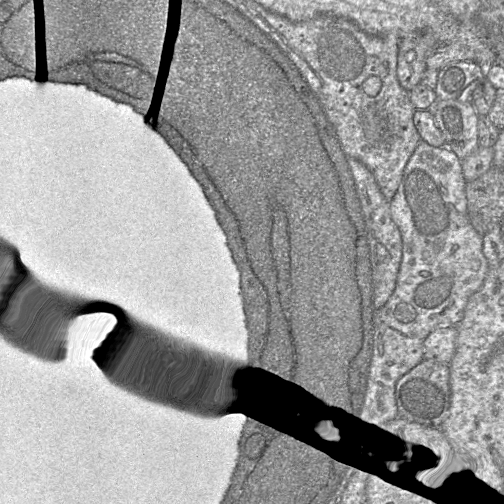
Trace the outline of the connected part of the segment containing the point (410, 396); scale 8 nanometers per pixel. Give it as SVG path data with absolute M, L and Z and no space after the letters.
M426 359L404 374L397 381L395 390L400 421L427 428L440 428L449 411L449 375L449 364Z

